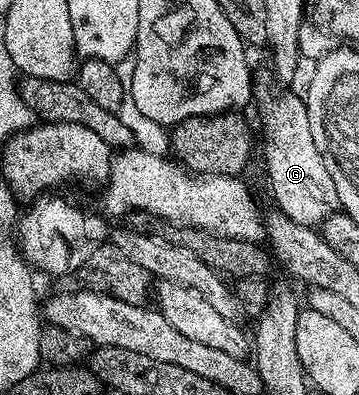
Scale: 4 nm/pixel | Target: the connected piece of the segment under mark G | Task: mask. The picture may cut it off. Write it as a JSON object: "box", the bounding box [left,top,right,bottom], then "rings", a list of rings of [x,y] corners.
{"box":[252,68,340,226],"rings":[[[269,68],[257,70],[252,85],[252,97],[258,100],[262,112],[262,141],[266,144],[266,177],[270,180],[270,193],[277,210],[301,225],[321,226],[340,206],[336,195],[336,183],[324,164],[324,155],[312,139],[312,123],[308,123],[308,107],[301,96],[289,93],[276,80]]]}

